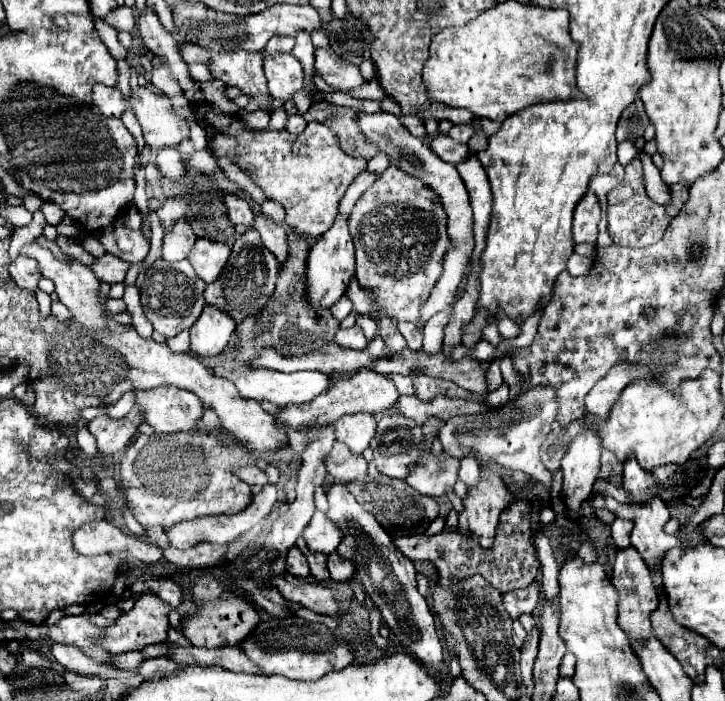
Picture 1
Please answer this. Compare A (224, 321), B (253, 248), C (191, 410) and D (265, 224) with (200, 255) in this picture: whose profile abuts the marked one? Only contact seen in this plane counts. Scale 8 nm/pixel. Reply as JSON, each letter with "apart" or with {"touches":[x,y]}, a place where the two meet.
{"A":"apart","B":{"touches":[223,267]},"C":"apart","D":"apart"}

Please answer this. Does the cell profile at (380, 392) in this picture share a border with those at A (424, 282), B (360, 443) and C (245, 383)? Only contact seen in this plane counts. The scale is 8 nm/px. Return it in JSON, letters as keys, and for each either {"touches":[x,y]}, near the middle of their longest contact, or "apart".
{"A":"apart","B":{"touches":[355,414]},"C":{"touches":[312,399]}}

